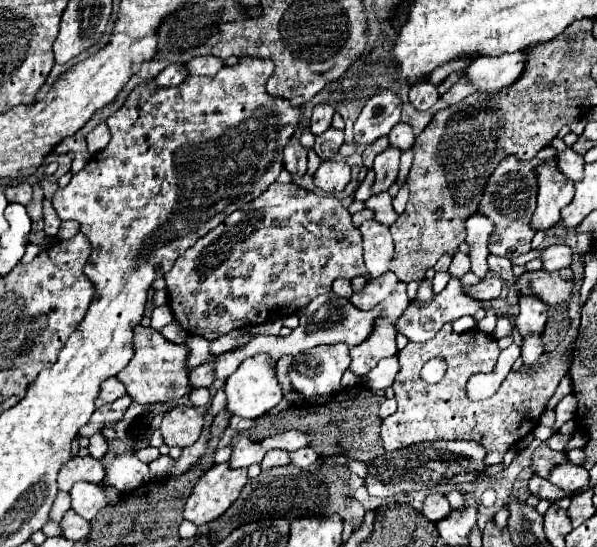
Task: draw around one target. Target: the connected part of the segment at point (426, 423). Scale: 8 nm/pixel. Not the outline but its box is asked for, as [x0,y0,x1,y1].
[382,323,570,465]

